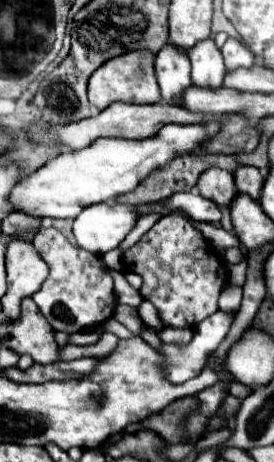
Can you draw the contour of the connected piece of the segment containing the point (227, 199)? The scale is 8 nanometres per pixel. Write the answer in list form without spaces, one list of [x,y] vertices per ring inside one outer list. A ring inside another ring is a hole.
[[[210,167],[208,171],[202,173],[202,177],[198,179],[198,191],[202,197],[206,197],[222,207],[230,207],[232,199],[238,193],[232,175],[218,167]]]

